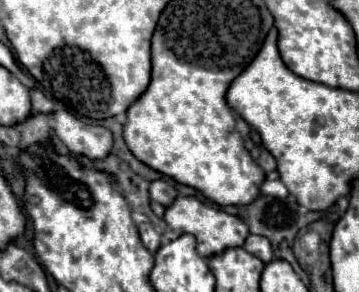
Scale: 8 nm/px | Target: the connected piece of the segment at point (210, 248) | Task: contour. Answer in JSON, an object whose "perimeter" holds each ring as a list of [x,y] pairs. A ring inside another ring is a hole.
{"perimeter":[[[177,197],[175,203],[171,207],[167,207],[167,211],[165,211],[165,223],[167,223],[167,227],[165,227],[163,235],[167,239],[175,239],[185,233],[193,235],[197,239],[197,251],[205,259],[219,255],[219,253],[233,249],[233,247],[243,247],[245,239],[249,237],[249,227],[245,221],[241,221],[235,215],[225,213],[219,207],[205,205],[197,197]]]}

